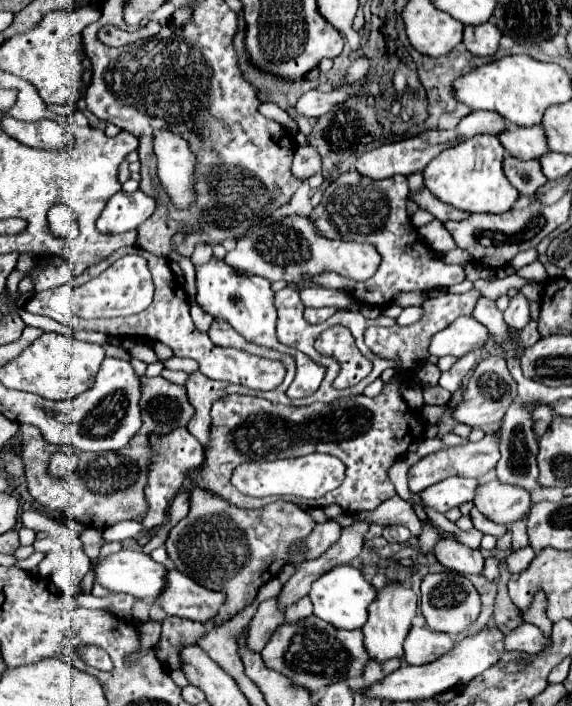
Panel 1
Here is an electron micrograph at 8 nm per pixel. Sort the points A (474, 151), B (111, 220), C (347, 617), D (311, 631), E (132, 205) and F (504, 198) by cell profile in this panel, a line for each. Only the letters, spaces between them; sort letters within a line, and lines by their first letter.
A F
B E
C
D

